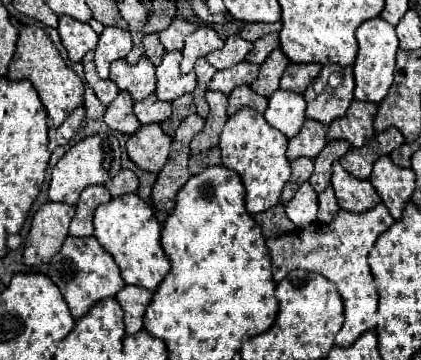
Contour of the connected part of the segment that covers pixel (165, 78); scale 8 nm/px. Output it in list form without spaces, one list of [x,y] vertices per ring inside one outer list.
[[[166,52],[164,60],[156,68],[156,76],[158,76],[156,96],[160,100],[172,102],[172,100],[176,100],[178,96],[182,96],[186,92],[194,92],[196,74],[194,72],[182,74],[180,72],[180,60],[182,60],[180,52]]]

